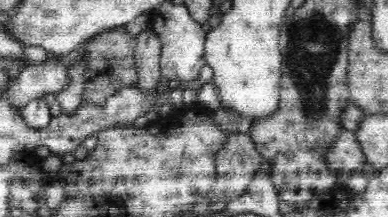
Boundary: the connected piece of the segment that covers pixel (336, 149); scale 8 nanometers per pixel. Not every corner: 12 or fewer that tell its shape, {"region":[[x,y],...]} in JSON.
{"region":[[342,129],[326,164],[342,173],[366,161],[356,134]]}

